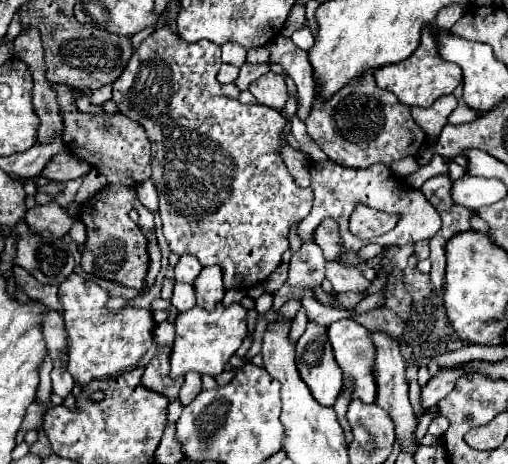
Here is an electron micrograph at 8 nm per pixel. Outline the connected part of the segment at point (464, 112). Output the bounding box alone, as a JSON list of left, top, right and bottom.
[449,104,477,124]

